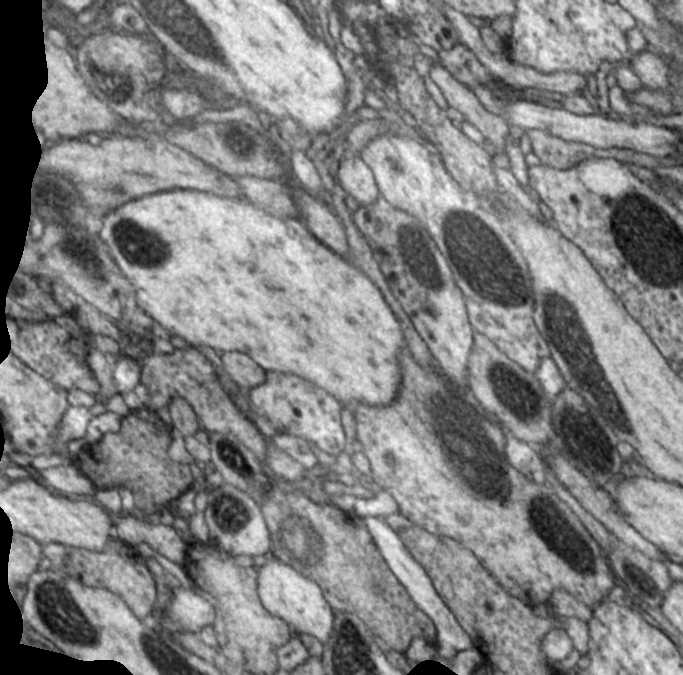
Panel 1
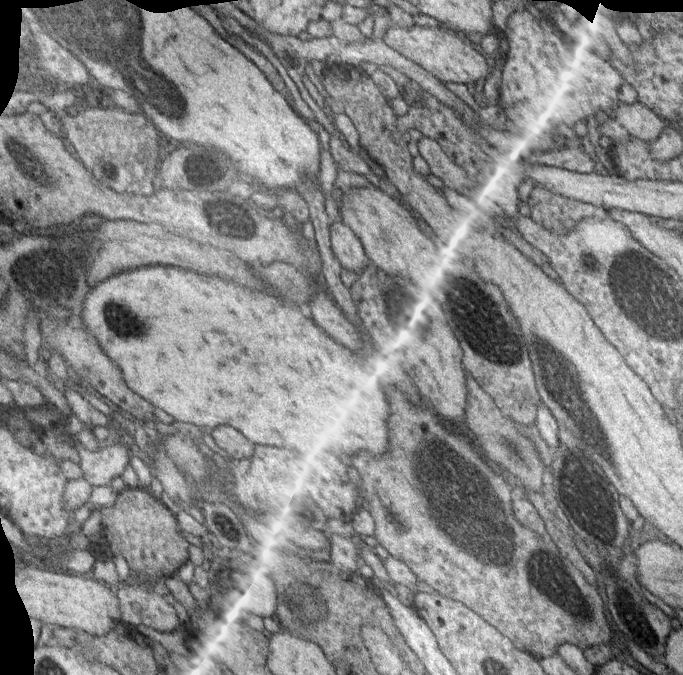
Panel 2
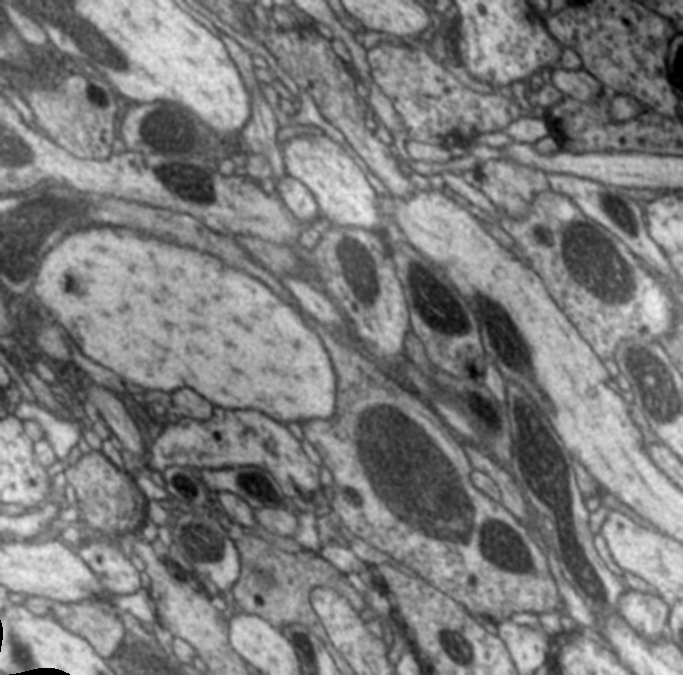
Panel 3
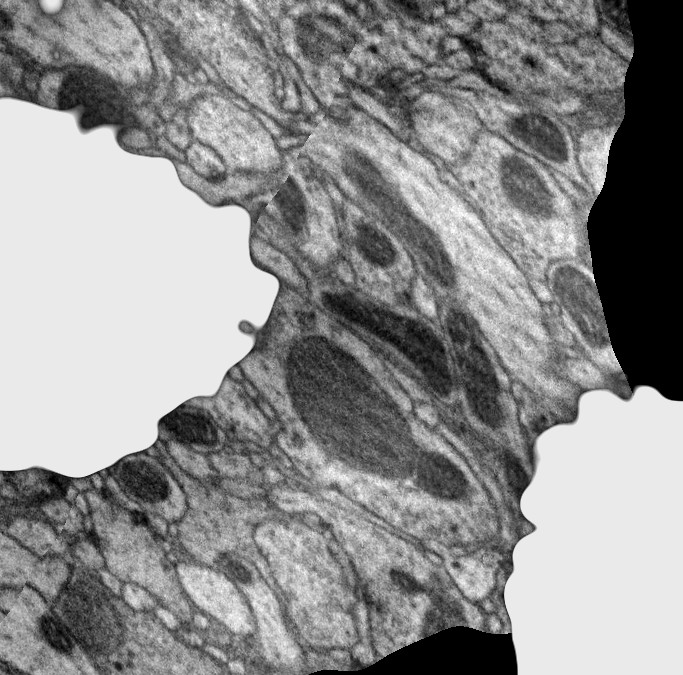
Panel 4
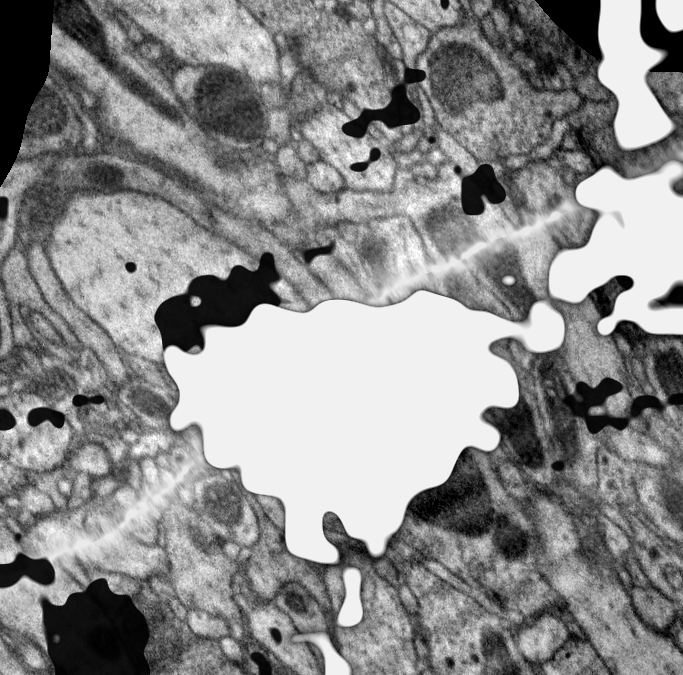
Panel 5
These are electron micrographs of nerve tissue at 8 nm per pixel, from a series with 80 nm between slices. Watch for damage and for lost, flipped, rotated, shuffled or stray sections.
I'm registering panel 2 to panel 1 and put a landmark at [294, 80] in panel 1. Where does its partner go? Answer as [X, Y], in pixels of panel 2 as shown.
[282, 156]

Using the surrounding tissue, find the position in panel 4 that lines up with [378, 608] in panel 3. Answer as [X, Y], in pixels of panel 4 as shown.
[321, 545]

